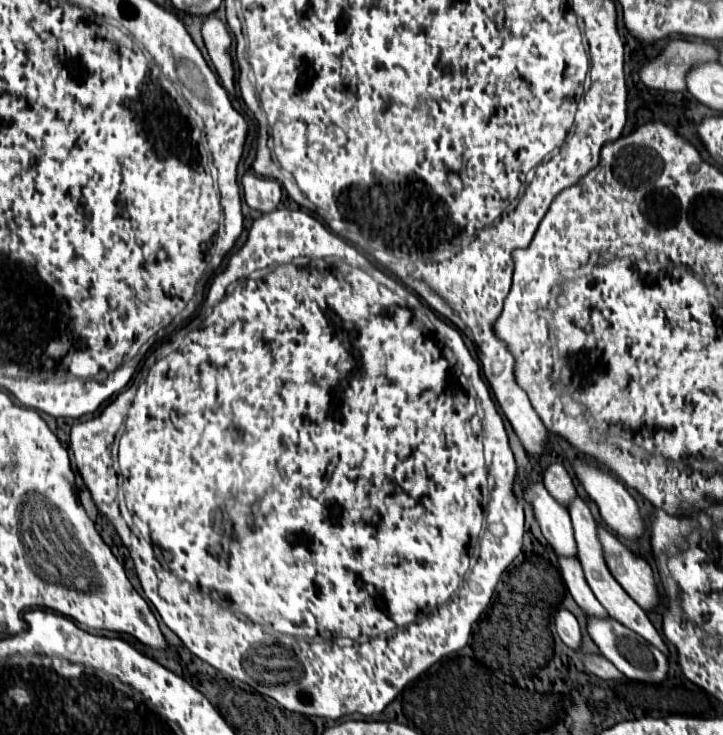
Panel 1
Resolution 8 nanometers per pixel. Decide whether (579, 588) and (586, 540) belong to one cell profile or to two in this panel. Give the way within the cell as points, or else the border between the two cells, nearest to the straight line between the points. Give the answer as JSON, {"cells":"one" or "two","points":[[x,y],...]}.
{"cells":"two","points":[[577,556],[593,596],[596,596],[596,599],[604,606],[608,616]]}

